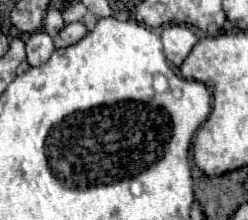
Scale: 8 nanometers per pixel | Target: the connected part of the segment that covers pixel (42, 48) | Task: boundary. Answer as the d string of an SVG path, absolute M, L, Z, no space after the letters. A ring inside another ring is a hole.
M35 31L29 39L27 39L27 61L29 65L37 67L43 65L51 53L55 51L53 47L53 39L45 33L45 31Z

